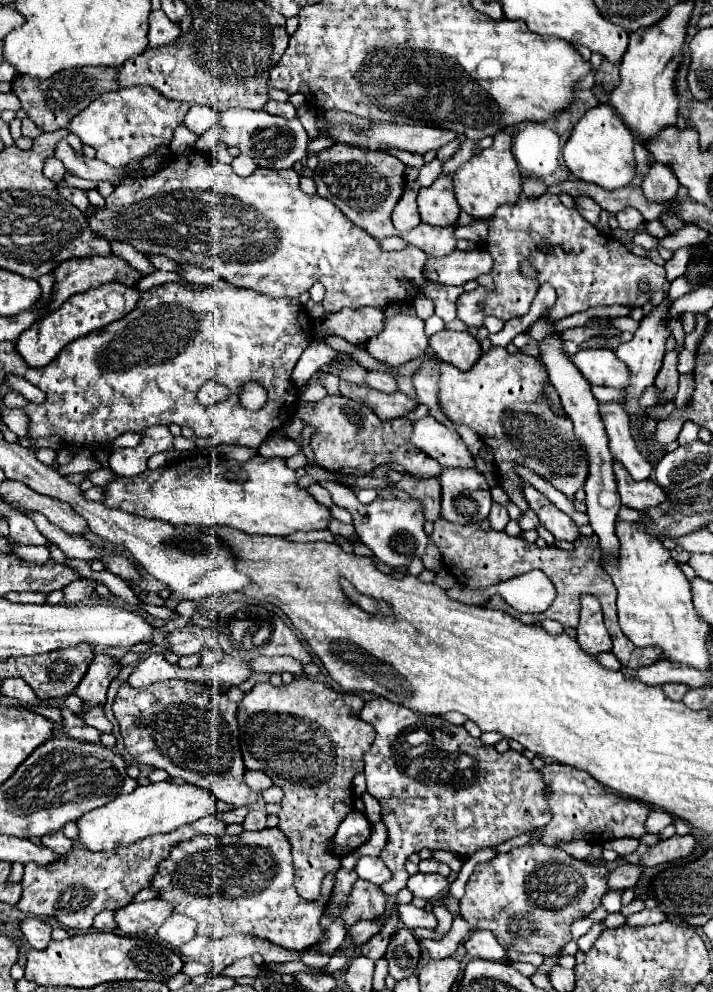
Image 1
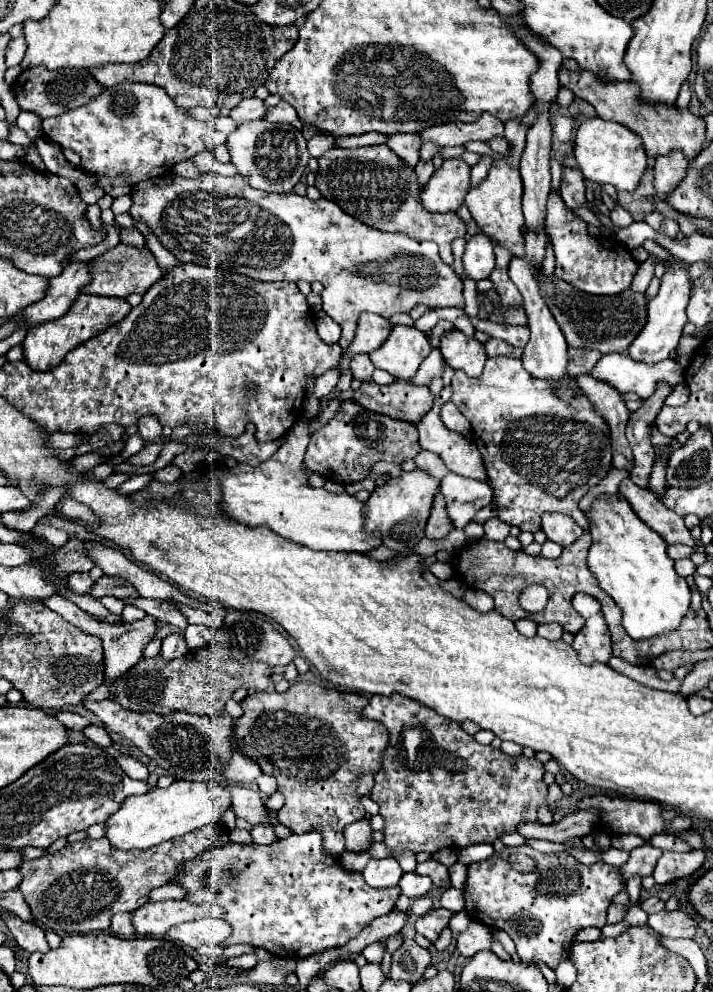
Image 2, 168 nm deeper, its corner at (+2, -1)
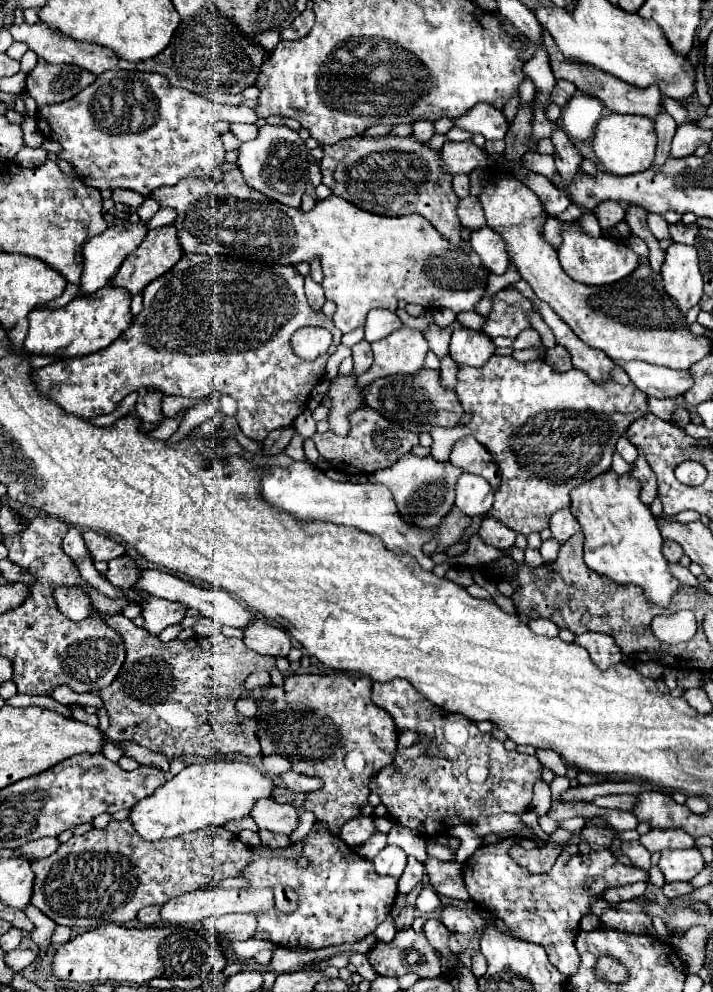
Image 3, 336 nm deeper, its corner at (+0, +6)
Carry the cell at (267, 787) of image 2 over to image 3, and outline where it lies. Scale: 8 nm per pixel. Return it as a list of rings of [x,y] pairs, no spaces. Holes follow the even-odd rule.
[[[264,756],[264,758],[262,758],[262,770],[264,770],[268,776],[276,778],[278,774],[290,770],[290,766],[288,766],[288,762],[286,762],[282,756]]]

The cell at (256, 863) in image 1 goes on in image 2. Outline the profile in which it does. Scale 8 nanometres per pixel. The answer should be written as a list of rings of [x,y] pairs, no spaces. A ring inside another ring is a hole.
[[[318,831],[290,835],[288,839],[278,839],[268,847],[242,847],[232,843],[222,849],[210,849],[202,857],[198,857],[198,861],[182,865],[182,877],[178,877],[178,883],[188,891],[186,899],[194,903],[214,901],[222,905],[222,909],[226,909],[224,921],[232,925],[232,935],[226,939],[224,947],[232,943],[248,943],[254,947],[262,947],[282,959],[304,959],[326,949],[342,947],[344,943],[354,939],[372,919],[388,915],[400,895],[400,887],[376,889],[364,881],[362,873],[346,871],[336,857],[324,851],[322,835]],[[212,891],[218,891],[220,895],[212,899]]]

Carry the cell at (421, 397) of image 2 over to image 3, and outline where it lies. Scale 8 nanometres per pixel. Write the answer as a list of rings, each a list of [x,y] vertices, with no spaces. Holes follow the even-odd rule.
[[[422,368],[412,376],[388,376],[376,378],[364,390],[366,406],[380,412],[386,420],[404,426],[410,432],[430,432],[434,426],[456,426],[460,416],[464,414],[454,392],[440,386],[440,372]]]

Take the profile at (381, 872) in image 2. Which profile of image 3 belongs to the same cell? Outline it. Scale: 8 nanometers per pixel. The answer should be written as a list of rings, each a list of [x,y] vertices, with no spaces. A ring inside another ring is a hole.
[[[386,846],[372,862],[374,862],[376,874],[400,878],[406,866],[406,854],[398,846]]]

